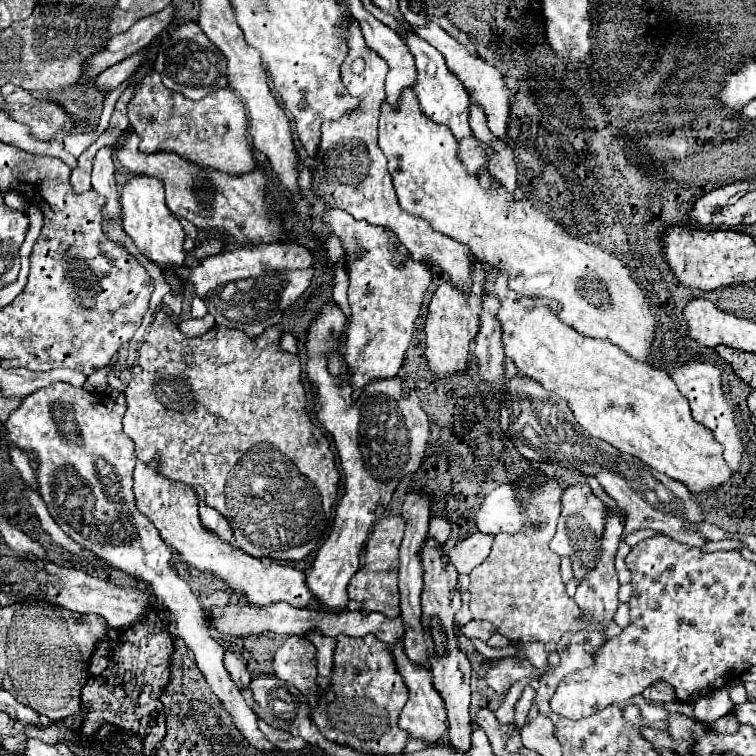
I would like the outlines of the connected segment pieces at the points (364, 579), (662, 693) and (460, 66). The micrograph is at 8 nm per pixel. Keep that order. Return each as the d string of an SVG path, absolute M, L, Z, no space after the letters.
M400 514L396 516L384 516L380 522L376 522L372 534L368 536L366 542L366 552L364 552L364 564L362 568L352 576L348 585L348 596L350 600L361 604L361 612L384 612L386 616L398 616L398 546L404 536L406 522L402 520Z
M656 682L650 688L646 688L646 692L642 692L642 696L646 700L654 700L654 702L668 702L668 700L674 700L672 690L674 688L668 682Z
M428 22L426 26L414 26L414 30L418 32L418 36L422 36L422 40L432 44L446 58L448 68L464 82L464 86L470 92L472 100L476 100L484 108L490 132L494 136L498 136L498 138L506 138L506 126L508 126L508 88L504 86L502 74L494 66L486 64L482 58L468 54L452 36L448 36L442 28L438 28L438 24Z

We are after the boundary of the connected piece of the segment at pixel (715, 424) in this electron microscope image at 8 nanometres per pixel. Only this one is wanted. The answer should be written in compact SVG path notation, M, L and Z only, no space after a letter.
M688 362L682 368L676 368L672 372L672 380L676 382L682 396L688 398L694 420L698 420L700 424L704 424L706 428L714 432L714 438L724 446L726 462L730 464L732 470L738 470L738 464L742 458L742 444L738 438L738 428L734 424L734 410L726 402L722 386L720 386L720 370L710 362Z

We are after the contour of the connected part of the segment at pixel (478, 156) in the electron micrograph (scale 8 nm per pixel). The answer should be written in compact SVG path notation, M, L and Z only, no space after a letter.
M462 138L458 142L458 156L466 168L466 172L476 172L484 162L484 154L478 150L478 142L474 138Z

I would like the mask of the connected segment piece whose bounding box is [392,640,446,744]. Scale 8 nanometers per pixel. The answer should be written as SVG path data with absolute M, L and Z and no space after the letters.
M398 640L394 646L392 646L392 656L394 656L394 662L398 666L398 672L402 674L406 686L408 686L408 702L400 714L400 720L398 720L398 726L408 730L408 734L412 738L424 738L426 742L436 742L444 732L446 732L446 712L442 708L442 698L438 696L438 692L434 690L434 684L432 684L432 672L428 666L424 664L410 664L408 656L404 654L404 644L402 640Z

